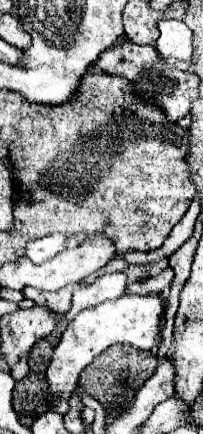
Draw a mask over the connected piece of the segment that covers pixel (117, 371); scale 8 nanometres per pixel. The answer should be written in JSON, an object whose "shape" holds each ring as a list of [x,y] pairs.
{"shape":[[[114,344],[108,350],[104,350],[100,356],[96,356],[96,360],[92,360],[92,364],[88,364],[88,368],[84,368],[84,372],[80,374],[80,384],[102,406],[108,406],[114,400],[114,392],[116,392],[116,390],[110,390],[110,388],[114,388],[114,384],[118,380],[128,378],[132,384],[142,384],[154,374],[156,366],[158,366],[158,358],[154,354],[136,350],[130,344]]]}

